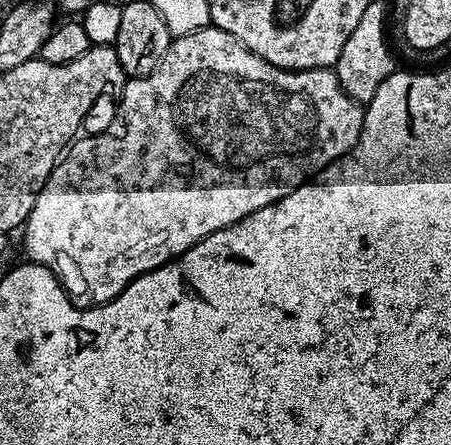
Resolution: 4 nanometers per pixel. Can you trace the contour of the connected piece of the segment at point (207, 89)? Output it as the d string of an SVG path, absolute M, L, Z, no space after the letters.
M213 26L171 39L158 68L147 76L127 79L120 89L120 95L122 101L118 104L118 113L111 118L106 132L98 132L95 136L83 135L67 147L55 164L48 182L40 190L24 225L29 263L42 264L45 268L52 269L69 294L70 301L80 308L94 308L97 304L108 303L120 295L133 280L156 270L161 264L169 264L177 256L185 254L191 246L208 238L208 234L224 230L240 222L248 214L292 194L292 190L313 180L319 172L325 172L333 160L345 156L362 138L363 105L342 89L337 71L313 68L303 72L289 72L277 68L264 62L264 58L252 54L252 50L245 48L232 34Z

